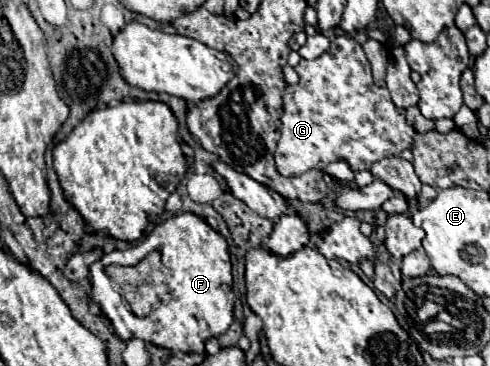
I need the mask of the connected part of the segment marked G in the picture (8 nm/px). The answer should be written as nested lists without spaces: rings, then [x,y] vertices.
[[[340,35],[336,37],[332,42],[329,50],[323,52],[319,58],[315,60],[303,60],[295,66],[295,72],[299,74],[299,82],[295,86],[287,86],[285,88],[285,94],[283,94],[283,116],[279,120],[279,130],[281,130],[281,140],[277,144],[277,150],[275,150],[275,168],[281,176],[301,176],[305,174],[307,170],[323,170],[327,164],[331,162],[337,162],[337,160],[345,160],[353,172],[359,172],[359,170],[369,170],[375,162],[383,160],[383,158],[391,158],[391,156],[399,156],[405,148],[411,148],[413,146],[413,136],[415,136],[415,130],[407,124],[403,112],[393,104],[387,88],[379,88],[373,78],[371,78],[371,66],[367,64],[367,56],[363,52],[362,46],[355,41],[355,39],[349,35]]]

